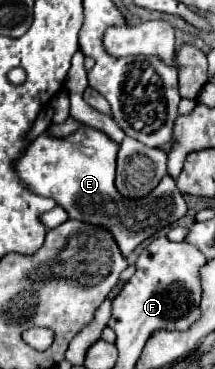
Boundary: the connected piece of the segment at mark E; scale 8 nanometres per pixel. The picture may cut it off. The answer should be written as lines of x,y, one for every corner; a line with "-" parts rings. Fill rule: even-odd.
81,125
71,137
65,139
41,133
29,145
21,161
17,161
17,175
21,175
21,181
25,181
35,193
53,197
69,213
69,219
107,227
113,233
121,253
127,257
153,233
181,219
187,213
187,205
171,175
165,175
145,199
125,199
113,183
117,151
119,145
113,139
89,125

